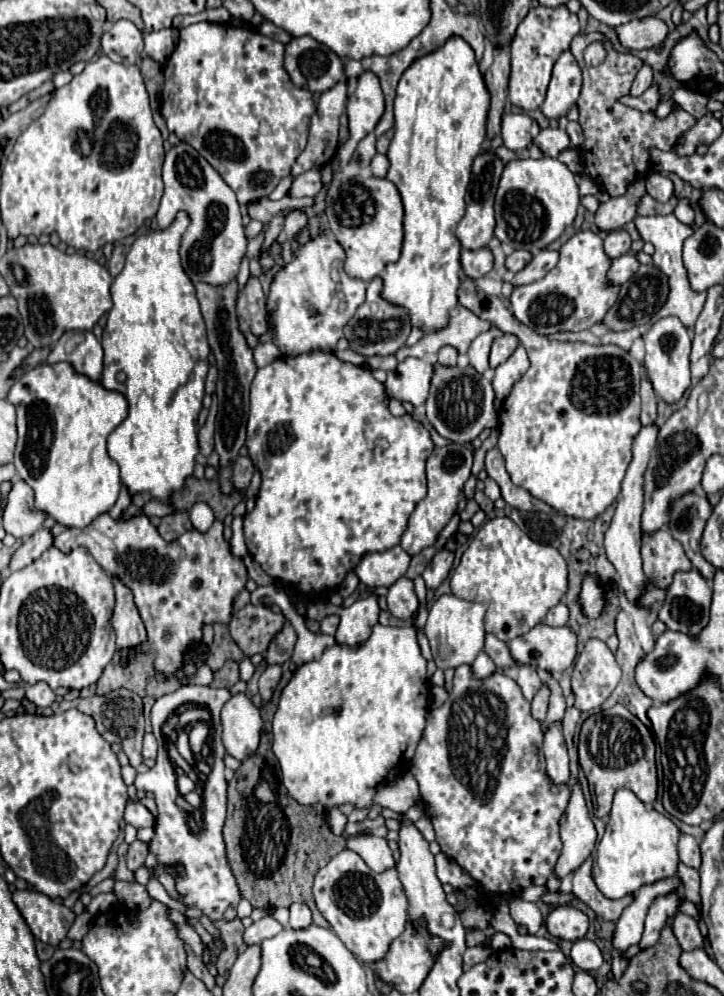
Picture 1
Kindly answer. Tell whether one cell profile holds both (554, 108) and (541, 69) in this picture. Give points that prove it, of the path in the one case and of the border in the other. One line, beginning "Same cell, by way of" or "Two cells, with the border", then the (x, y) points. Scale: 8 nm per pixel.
Two cells, with the border (540, 109), (541, 104), (543, 104), (546, 98), (555, 62), (559, 60), (565, 50), (570, 50)

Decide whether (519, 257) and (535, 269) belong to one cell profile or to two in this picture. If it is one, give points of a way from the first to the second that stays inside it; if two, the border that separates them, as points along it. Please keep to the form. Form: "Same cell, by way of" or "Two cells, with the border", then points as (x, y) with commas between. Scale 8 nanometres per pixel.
Two cells, with the border (511, 275), (515, 275), (523, 270), (532, 260), (532, 255)

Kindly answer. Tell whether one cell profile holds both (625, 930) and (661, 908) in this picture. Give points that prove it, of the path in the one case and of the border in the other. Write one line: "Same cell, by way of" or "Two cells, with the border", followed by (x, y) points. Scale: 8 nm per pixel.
Two cells, with the border (638, 944), (644, 932), (644, 921), (648, 907), (652, 904), (652, 899), (680, 889)

